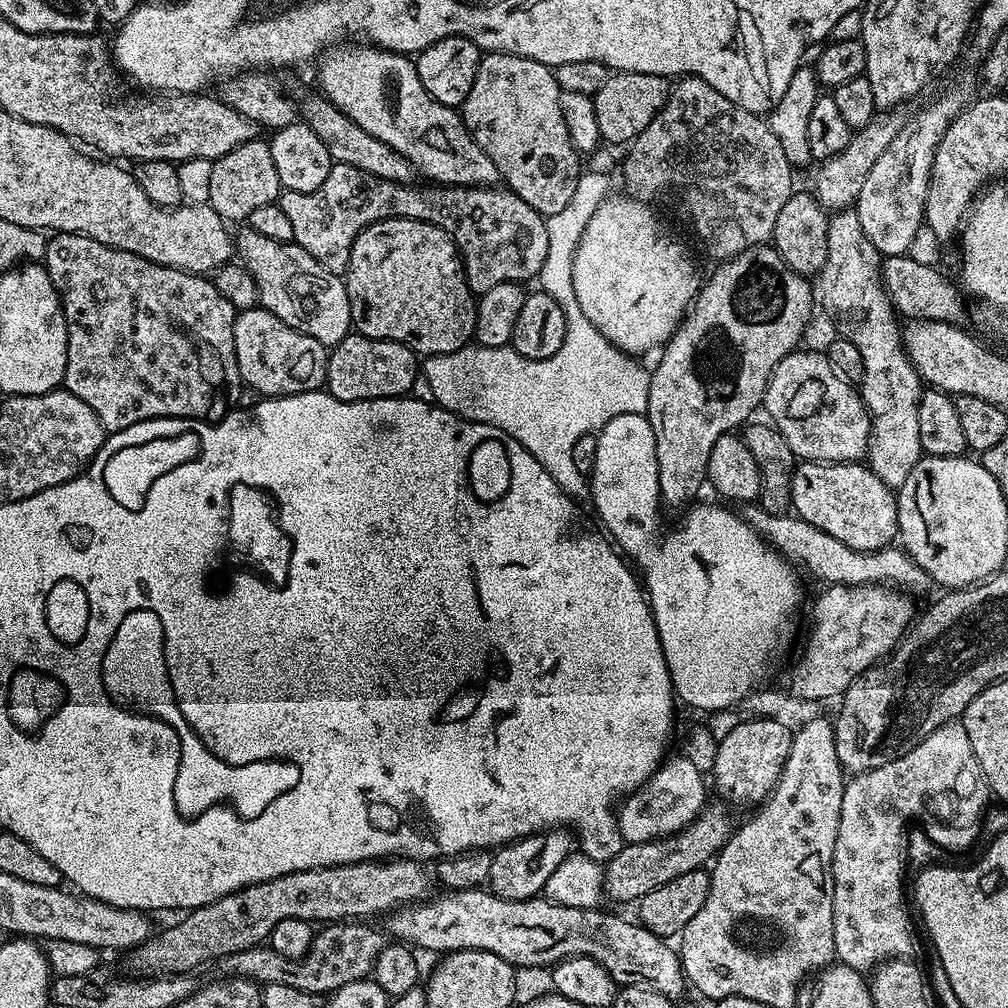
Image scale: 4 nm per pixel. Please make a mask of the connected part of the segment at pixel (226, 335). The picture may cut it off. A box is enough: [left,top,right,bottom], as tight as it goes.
[42,232,242,433]

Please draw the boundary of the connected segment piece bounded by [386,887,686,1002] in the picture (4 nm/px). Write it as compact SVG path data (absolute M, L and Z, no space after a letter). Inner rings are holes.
M483 887L462 890L461 892L445 891L442 895L433 895L415 904L405 904L395 912L387 913L389 937L411 946L413 949L425 948L428 952L465 952L466 950L478 950L498 954L508 964L517 969L544 968L560 964L569 960L572 956L585 956L594 958L616 980L620 986L642 986L646 990L654 990L658 994L668 997L676 1002L686 989L684 968L680 964L680 958L675 947L672 948L667 939L654 935L649 928L639 922L631 924L612 912L600 912L599 907L575 908L574 906L562 906L553 904L547 898L533 898L530 900L507 900L501 896L495 896L490 890Z

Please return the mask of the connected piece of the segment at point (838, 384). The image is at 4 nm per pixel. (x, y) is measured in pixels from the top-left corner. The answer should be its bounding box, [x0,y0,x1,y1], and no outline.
[762,350,872,464]

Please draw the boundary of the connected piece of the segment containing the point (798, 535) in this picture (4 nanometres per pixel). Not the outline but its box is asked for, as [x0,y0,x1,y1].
[743,506,933,597]

